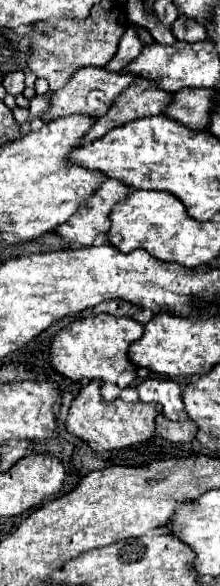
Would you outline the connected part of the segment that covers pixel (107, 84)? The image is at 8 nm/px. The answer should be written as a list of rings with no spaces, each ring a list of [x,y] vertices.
[[[88,66],[84,70],[78,70],[64,88],[56,90],[56,94],[52,96],[52,108],[42,116],[42,120],[48,122],[48,120],[54,120],[54,118],[68,116],[68,114],[78,114],[78,112],[98,118],[100,114],[108,112],[108,106],[112,106],[112,102],[128,86],[132,86],[132,80],[136,80],[136,76],[130,74],[130,72],[110,72],[106,68],[92,68],[92,66]]]

